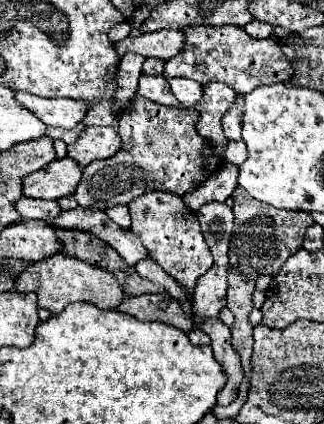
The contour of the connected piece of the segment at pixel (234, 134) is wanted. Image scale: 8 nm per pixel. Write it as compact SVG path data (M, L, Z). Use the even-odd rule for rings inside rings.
M233 103L227 111L225 111L225 115L223 115L223 119L221 119L221 125L223 125L223 133L225 133L225 137L229 139L229 141L241 141L241 111L239 111L239 105L237 103Z

